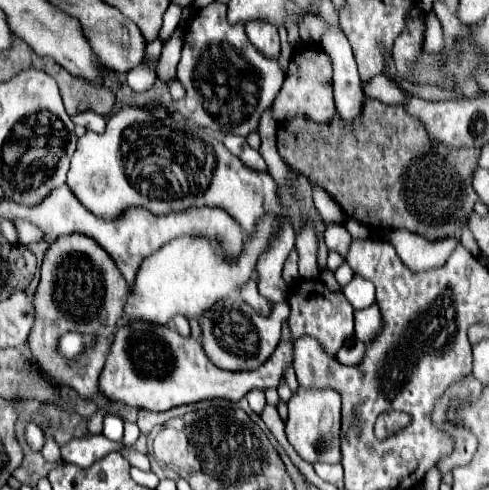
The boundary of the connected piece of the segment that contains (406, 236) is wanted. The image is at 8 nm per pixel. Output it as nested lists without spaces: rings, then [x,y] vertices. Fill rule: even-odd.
[[[390,231],[384,239],[396,247],[402,263],[414,273],[444,265],[458,243],[452,237],[428,243],[428,239],[420,239],[420,235],[412,235],[410,231]]]

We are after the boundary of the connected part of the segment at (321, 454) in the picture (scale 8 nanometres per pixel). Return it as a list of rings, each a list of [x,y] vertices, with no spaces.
[[[332,389],[300,391],[288,401],[286,437],[296,453],[308,463],[340,463],[340,395]]]

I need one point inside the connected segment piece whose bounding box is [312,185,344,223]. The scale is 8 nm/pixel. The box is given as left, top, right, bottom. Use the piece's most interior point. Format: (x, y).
(330, 210)

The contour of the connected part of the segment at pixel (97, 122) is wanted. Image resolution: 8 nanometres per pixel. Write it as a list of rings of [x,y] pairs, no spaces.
[[[92,111],[78,113],[78,115],[74,115],[74,117],[72,117],[72,121],[74,121],[74,125],[82,125],[82,127],[92,129],[92,131],[96,131],[96,133],[102,133],[102,131],[104,131],[104,127],[106,127],[104,117],[102,117],[102,115],[98,115],[98,113],[92,113]]]

